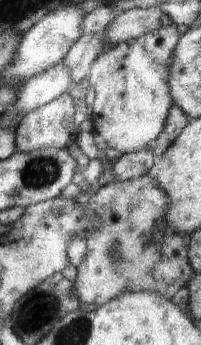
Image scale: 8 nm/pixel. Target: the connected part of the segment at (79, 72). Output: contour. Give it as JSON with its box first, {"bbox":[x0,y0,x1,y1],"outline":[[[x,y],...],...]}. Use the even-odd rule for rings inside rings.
{"bbox":[62,34,108,85],"outline":[[[82,34],[67,52],[62,62],[69,68],[72,85],[76,85],[89,75],[92,63],[100,53],[106,50],[108,44],[103,36]]]}

